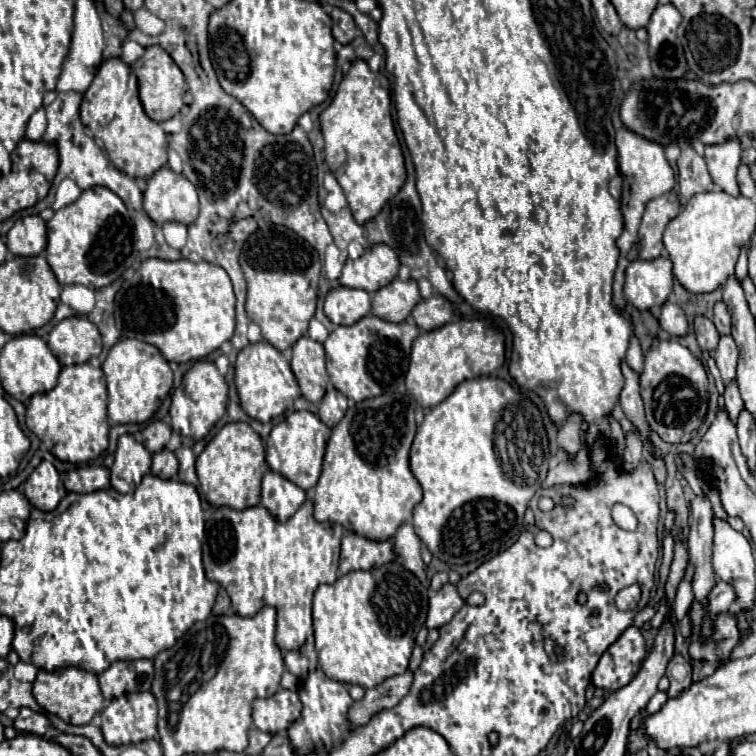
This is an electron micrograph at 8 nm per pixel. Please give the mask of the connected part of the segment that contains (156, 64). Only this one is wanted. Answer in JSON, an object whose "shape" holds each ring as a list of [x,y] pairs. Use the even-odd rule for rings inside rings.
{"shape":[[[149,46],[145,54],[131,68],[139,80],[139,98],[143,102],[147,116],[155,122],[173,118],[183,106],[183,94],[185,94],[185,76],[181,68],[173,62],[173,58],[161,46]]]}

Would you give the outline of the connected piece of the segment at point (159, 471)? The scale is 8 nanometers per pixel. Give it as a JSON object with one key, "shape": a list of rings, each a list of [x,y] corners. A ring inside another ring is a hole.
{"shape":[[[163,448],[161,452],[157,452],[157,454],[153,454],[153,466],[151,466],[151,472],[155,474],[155,476],[161,476],[161,478],[175,478],[177,476],[177,470],[179,470],[179,460],[177,460],[177,456],[171,452],[171,450],[167,450],[167,448]]]}

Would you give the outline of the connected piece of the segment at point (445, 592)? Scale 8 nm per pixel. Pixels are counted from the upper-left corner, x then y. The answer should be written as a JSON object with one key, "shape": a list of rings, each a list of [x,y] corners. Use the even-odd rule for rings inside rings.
{"shape":[[[445,584],[441,590],[437,590],[429,602],[431,602],[431,608],[427,614],[429,630],[441,628],[443,624],[447,624],[455,616],[455,612],[465,604],[453,584]]]}

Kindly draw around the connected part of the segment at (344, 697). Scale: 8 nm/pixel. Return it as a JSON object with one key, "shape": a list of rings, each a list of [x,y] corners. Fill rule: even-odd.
{"shape":[[[315,668],[307,674],[307,678],[303,682],[303,690],[299,690],[299,698],[303,702],[303,712],[289,728],[291,744],[295,746],[295,750],[299,754],[307,754],[307,752],[313,752],[319,748],[329,750],[333,744],[343,740],[343,736],[347,736],[347,732],[349,732],[347,710],[353,704],[353,700],[341,682],[327,678],[321,668]]]}

